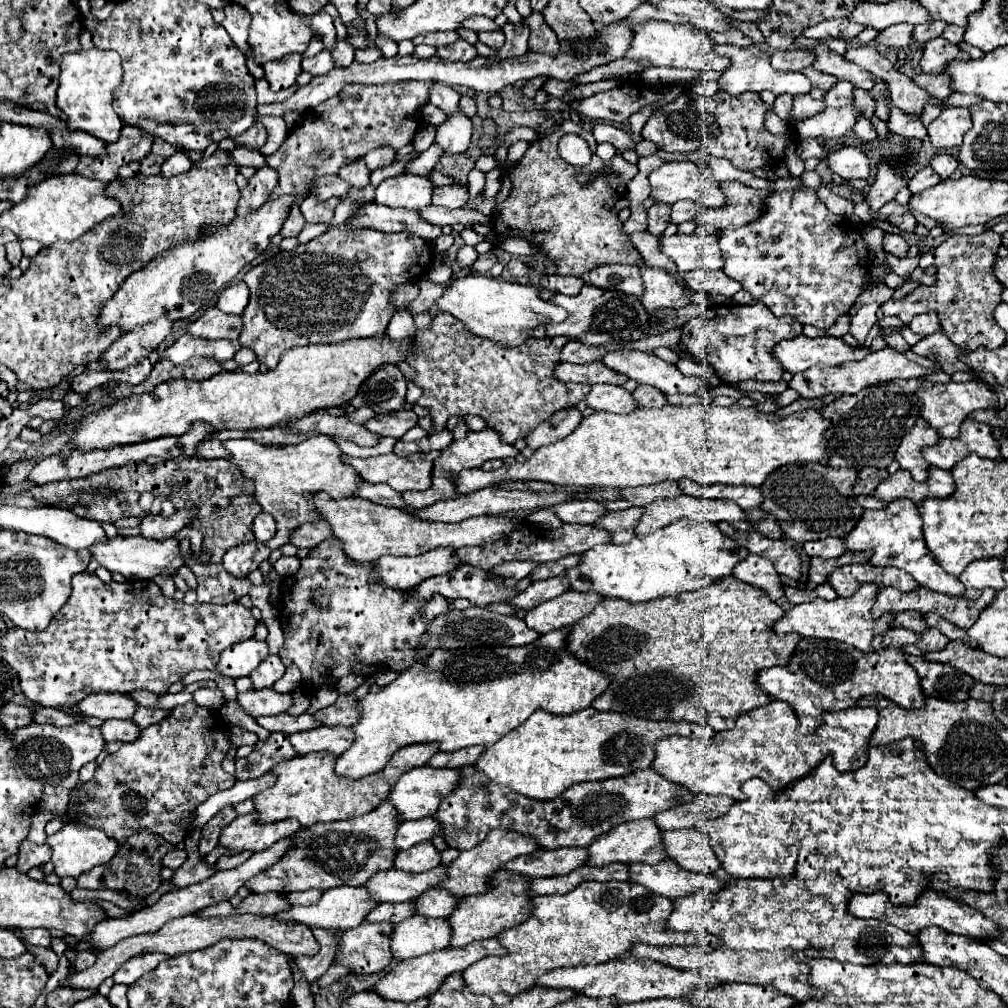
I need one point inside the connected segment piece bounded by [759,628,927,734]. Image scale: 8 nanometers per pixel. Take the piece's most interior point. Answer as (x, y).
(823, 676)

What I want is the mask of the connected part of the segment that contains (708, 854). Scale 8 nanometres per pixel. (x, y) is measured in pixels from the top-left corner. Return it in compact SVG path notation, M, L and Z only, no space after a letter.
M699 828L663 832L663 844L669 858L685 870L715 874L715 870L721 866L719 858L713 852L709 836Z

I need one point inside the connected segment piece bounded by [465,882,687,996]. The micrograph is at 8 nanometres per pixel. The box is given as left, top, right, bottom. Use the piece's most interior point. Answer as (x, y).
(598, 921)

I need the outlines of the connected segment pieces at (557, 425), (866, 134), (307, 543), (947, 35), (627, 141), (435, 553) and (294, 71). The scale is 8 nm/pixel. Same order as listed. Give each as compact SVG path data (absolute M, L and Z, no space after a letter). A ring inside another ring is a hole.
M565 408L565 410L555 412L549 420L539 424L527 436L529 448L541 448L541 446L553 444L553 442L569 436L579 426L581 420L583 420L583 416L581 416L581 412L577 408Z
M861 118L857 120L857 124L853 126L853 132L861 138L861 140L875 140L877 138L877 132L875 132L875 126L871 124L869 118Z
M319 520L319 522L303 524L301 528L297 528L291 536L291 544L295 544L297 548L315 548L317 544L325 542L331 536L333 536L331 526L323 520Z
M947 26L941 36L957 46L957 44L963 42L963 34L965 34L965 28L961 28L961 26Z
M595 124L593 128L593 136L597 142L609 142L613 144L619 152L625 152L625 150L631 150L635 148L635 140L631 134L627 134L625 130L613 126L613 124Z
M435 548L419 556L383 556L377 560L377 574L389 588L411 590L423 580L453 572L459 566L455 548Z
M289 54L285 58L263 64L265 80L269 82L269 86L275 92L279 92L283 88L291 88L295 84L297 76L301 74L301 60L303 60L301 54Z

